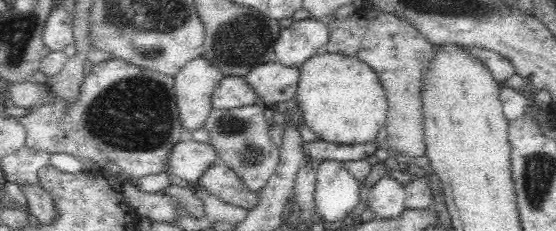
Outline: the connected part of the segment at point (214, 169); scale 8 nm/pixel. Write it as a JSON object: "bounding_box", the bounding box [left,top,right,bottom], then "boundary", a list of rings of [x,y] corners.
{"bounding_box":[196,162,260,209],"boundary":[[[222,162],[212,163],[201,172],[201,175],[196,184],[210,192],[216,199],[232,206],[251,209],[260,198],[260,194],[250,193],[235,172]]]}

